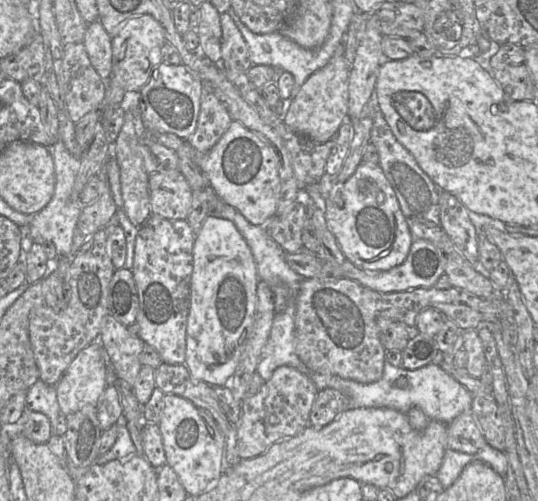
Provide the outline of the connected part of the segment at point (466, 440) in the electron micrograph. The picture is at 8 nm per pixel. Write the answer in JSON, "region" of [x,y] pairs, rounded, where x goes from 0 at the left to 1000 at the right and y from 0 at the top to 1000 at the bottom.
{"region":[[[862,822],[831,846],[831,896],[883,906],[905,886],[874,822]]]}

